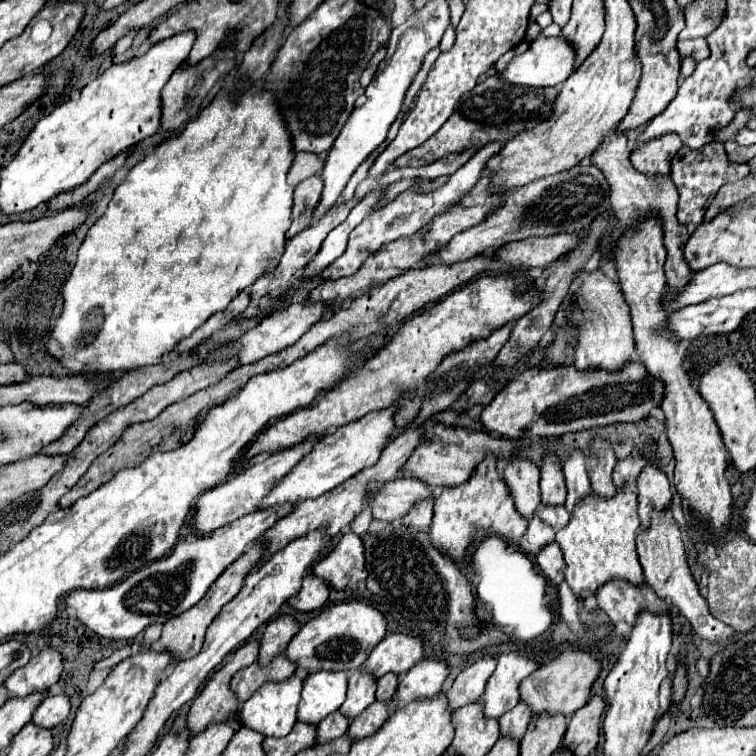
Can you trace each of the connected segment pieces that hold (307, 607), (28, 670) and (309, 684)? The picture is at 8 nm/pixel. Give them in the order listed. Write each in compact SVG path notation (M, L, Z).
M308 573L302 581L302 589L294 599L290 599L290 605L298 611L314 611L320 609L328 601L328 587L318 579L316 575Z
M46 647L38 653L38 657L32 657L24 667L14 671L10 679L6 679L6 689L10 691L10 697L24 697L32 691L44 691L58 683L62 673L62 655Z
M314 671L304 681L298 719L318 725L326 715L340 709L346 699L346 671Z

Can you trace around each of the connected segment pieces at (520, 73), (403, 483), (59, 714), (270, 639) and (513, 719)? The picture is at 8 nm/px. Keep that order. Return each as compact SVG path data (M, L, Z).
M540 37L530 43L528 51L516 55L504 71L498 71L506 83L514 83L520 87L558 87L574 73L574 49L562 37Z
M414 477L394 479L394 483L378 487L378 491L374 491L374 499L370 499L370 511L374 519L394 521L398 517L404 517L416 501L430 495L432 489Z
M62 693L50 695L38 705L38 709L32 717L32 723L52 729L52 727L60 725L68 715L70 715L70 699Z
M280 615L268 623L260 641L260 665L270 663L278 653L284 653L294 633L300 631L300 623L292 615Z
M518 703L514 709L506 711L506 715L500 717L500 727L502 727L502 735L512 735L514 739L522 739L522 735L526 733L526 727L532 719L532 711L524 707L526 703Z

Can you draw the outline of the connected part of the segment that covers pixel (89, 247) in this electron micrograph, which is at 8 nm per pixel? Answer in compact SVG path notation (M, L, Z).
M250 85L238 99L228 99L228 89L224 89L200 115L186 125L186 129L174 137L164 141L154 153L146 155L138 165L134 165L126 177L126 181L114 191L112 201L108 203L106 213L90 227L84 243L80 245L78 259L72 267L68 281L64 283L64 307L52 329L52 335L46 343L46 353L52 355L62 367L78 373L114 373L114 371L132 371L148 365L156 365L162 361L162 355L176 349L180 339L190 337L206 319L218 311L224 311L228 303L246 287L250 287L262 273L270 271L280 259L286 245L286 231L292 223L292 193L294 189L286 183L286 173L294 161L294 151L290 143L290 133L286 123L278 111L278 103L270 91L264 91L262 85Z

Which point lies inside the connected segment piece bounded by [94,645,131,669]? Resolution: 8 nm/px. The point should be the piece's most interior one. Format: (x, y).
(119, 655)

